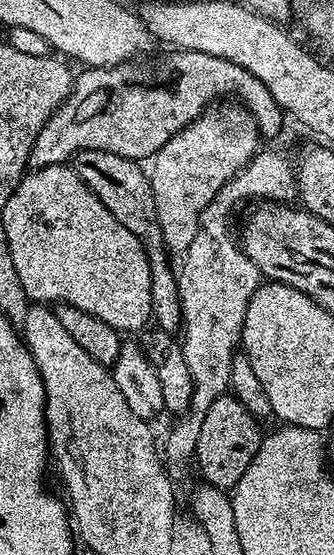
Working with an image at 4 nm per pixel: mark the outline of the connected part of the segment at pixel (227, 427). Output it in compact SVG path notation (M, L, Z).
M224 394L205 410L205 422L201 422L201 434L197 434L197 446L193 457L194 463L199 463L202 479L214 488L230 490L245 474L249 462L259 449L261 431L260 421L246 409L232 394Z

